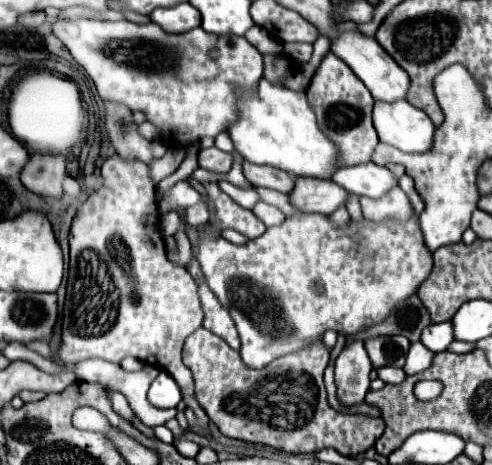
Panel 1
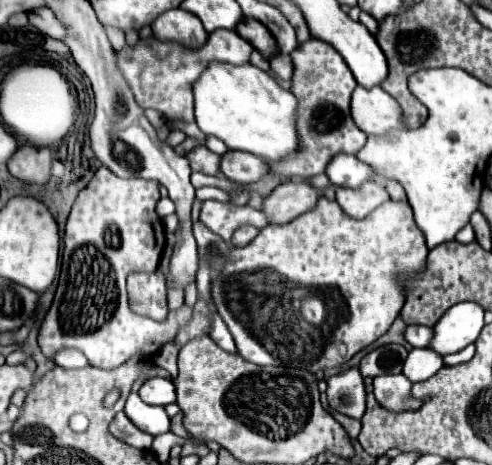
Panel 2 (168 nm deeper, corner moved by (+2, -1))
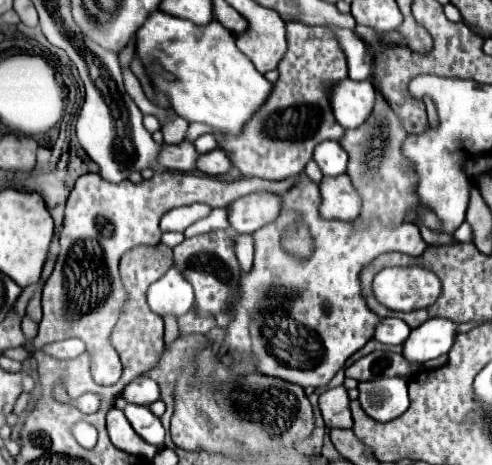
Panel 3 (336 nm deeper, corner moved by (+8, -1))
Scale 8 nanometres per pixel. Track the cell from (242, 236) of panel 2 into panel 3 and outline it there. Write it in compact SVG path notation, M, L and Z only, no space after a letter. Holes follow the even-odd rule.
M234 234L234 242L236 242L238 262L240 262L242 270L248 272L252 268L252 258L254 258L254 242L252 242L252 236L248 236L248 234Z

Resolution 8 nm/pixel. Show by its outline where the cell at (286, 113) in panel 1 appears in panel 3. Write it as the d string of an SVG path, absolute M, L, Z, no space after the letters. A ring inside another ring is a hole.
M156 10L136 32L136 52L144 68L160 64L164 72L174 76L174 80L166 80L160 70L154 70L150 76L152 86L168 98L170 108L188 122L210 124L216 136L226 132L240 134L242 126L264 104L272 90L272 84L254 68L250 58L236 48L236 34L220 22L198 28L188 20Z

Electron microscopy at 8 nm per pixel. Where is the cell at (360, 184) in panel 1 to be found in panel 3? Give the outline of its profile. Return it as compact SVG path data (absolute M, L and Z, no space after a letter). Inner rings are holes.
M320 142L314 150L314 160L324 176L340 176L346 172L348 154L338 142Z

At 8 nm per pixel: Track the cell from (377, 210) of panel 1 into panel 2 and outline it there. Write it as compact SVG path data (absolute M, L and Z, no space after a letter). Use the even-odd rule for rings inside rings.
M366 182L362 188L336 188L336 200L346 214L352 218L366 218L374 212L382 202L390 200L390 194L384 186L376 182Z

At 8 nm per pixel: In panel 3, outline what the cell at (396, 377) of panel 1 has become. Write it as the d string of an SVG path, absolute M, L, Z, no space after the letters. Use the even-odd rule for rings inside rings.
M380 378L358 384L362 410L378 422L394 420L408 410L408 382L404 378Z

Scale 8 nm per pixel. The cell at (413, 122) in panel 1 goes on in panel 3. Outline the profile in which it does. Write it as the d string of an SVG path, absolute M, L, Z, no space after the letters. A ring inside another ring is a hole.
M346 78L332 86L332 112L344 128L358 128L374 108L374 86L368 80L356 82Z

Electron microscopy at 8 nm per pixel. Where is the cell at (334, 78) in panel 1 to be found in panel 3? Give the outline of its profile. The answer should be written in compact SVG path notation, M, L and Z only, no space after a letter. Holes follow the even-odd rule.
M286 22L286 38L288 38L288 52L278 64L278 80L272 86L272 94L268 102L248 120L248 126L236 138L222 138L220 148L228 152L230 162L234 168L240 170L242 176L256 176L264 180L286 180L304 172L308 160L312 160L312 150L316 144L324 140L340 140L344 128L336 122L330 102L328 102L328 88L336 80L344 80L346 72L346 56L340 50L340 42L332 30L324 26L304 26L302 22Z

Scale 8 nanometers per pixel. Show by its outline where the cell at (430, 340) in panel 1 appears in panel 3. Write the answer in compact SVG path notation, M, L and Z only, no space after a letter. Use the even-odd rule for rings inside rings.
M384 318L382 322L376 324L372 338L382 344L402 344L408 338L408 334L410 328L400 318Z

